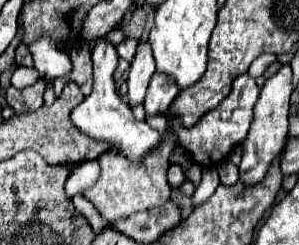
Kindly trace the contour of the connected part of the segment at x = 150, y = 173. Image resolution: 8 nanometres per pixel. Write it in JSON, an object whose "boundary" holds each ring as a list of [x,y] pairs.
{"boundary":[[[166,136],[162,140],[160,148],[156,152],[148,154],[146,162],[140,162],[140,164],[128,162],[124,156],[120,156],[116,152],[108,152],[108,156],[100,156],[98,158],[98,162],[102,166],[100,178],[94,184],[94,188],[84,190],[82,194],[94,204],[94,208],[100,212],[100,216],[104,216],[104,220],[108,220],[112,224],[116,220],[122,220],[124,216],[166,204],[172,194],[172,188],[166,180],[166,172],[168,172],[168,156],[174,146],[176,146],[174,138]]]}

